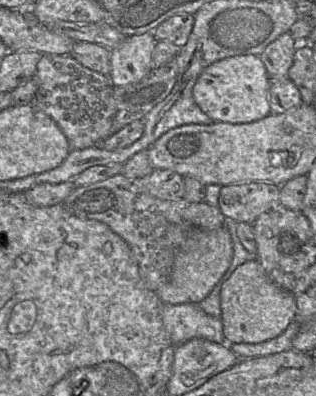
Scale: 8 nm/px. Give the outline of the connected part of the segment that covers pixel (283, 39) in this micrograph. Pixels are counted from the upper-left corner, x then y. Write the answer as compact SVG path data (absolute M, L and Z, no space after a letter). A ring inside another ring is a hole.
M290 32L283 33L266 47L260 58L270 78L289 78L295 50L296 40Z

